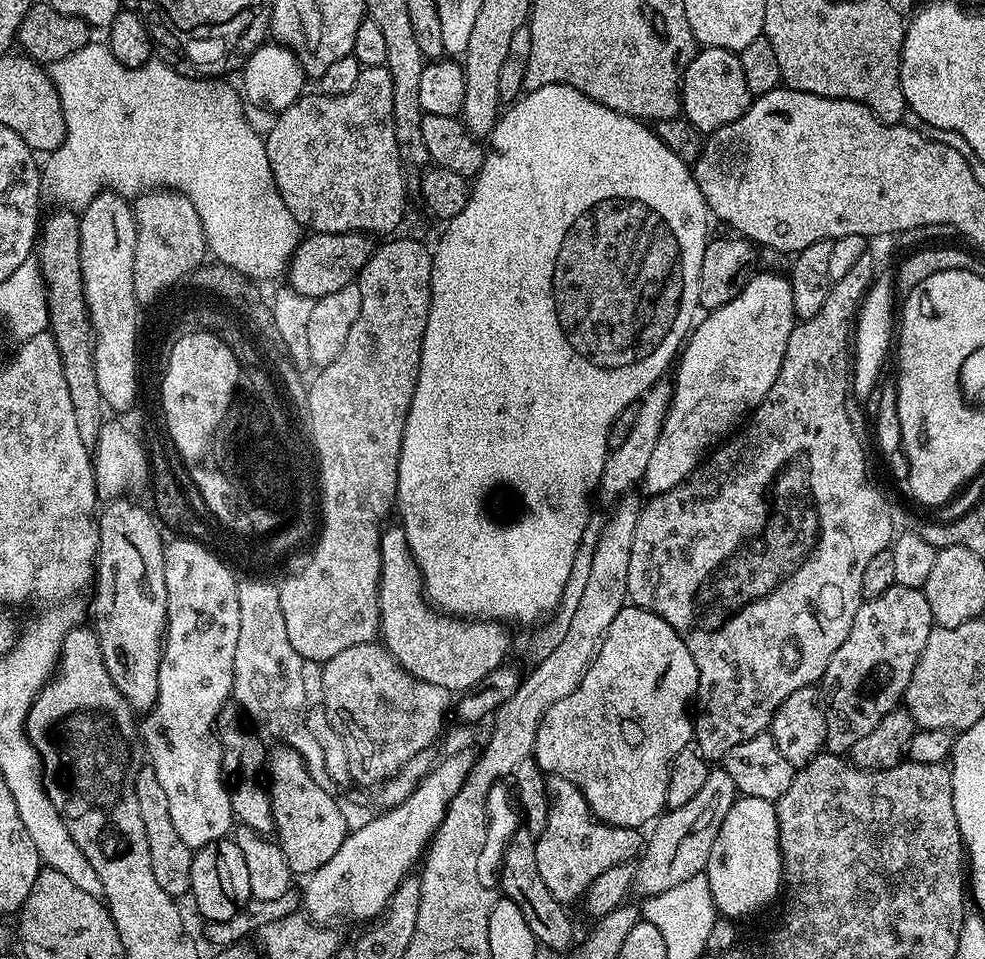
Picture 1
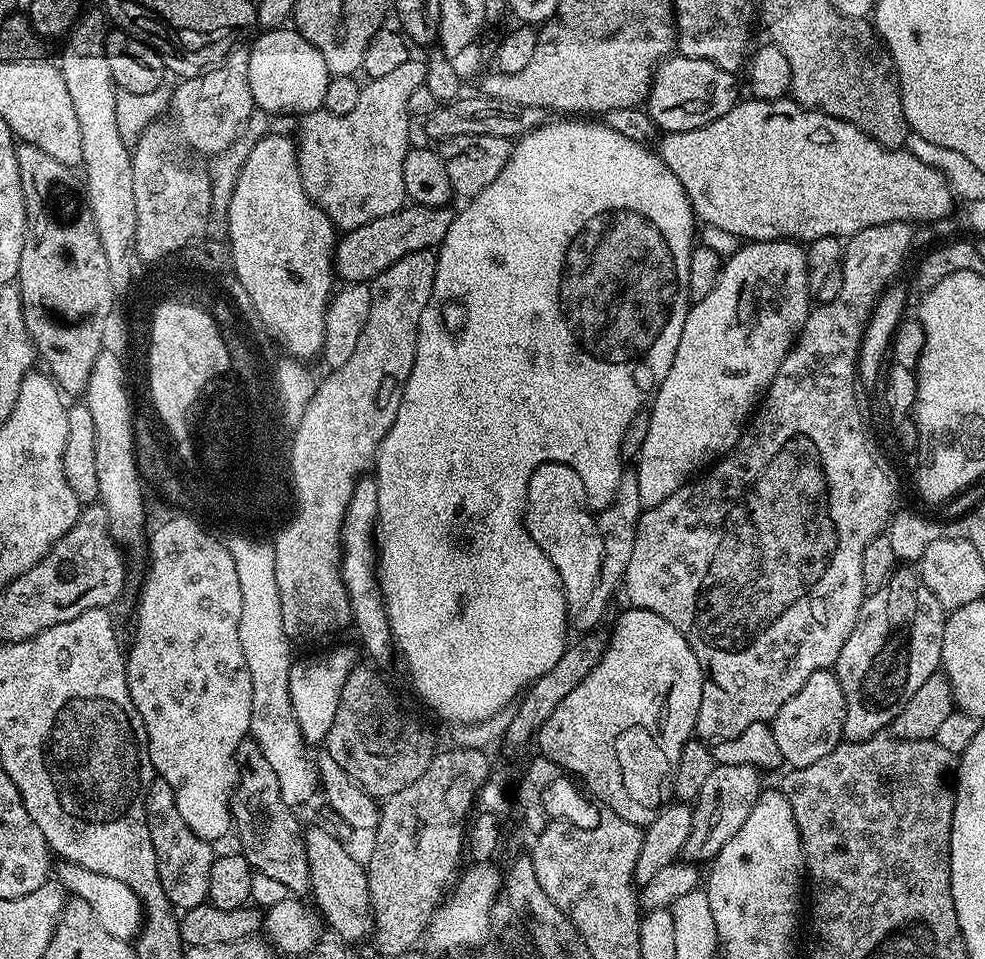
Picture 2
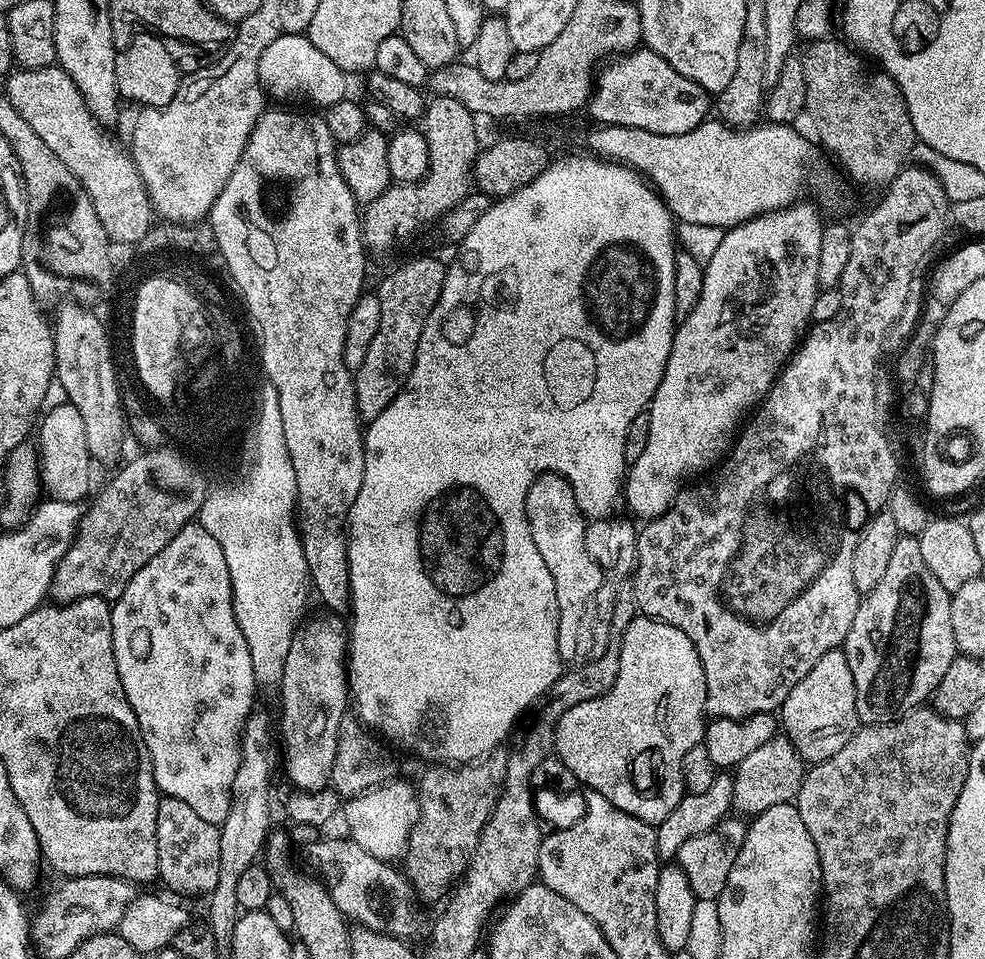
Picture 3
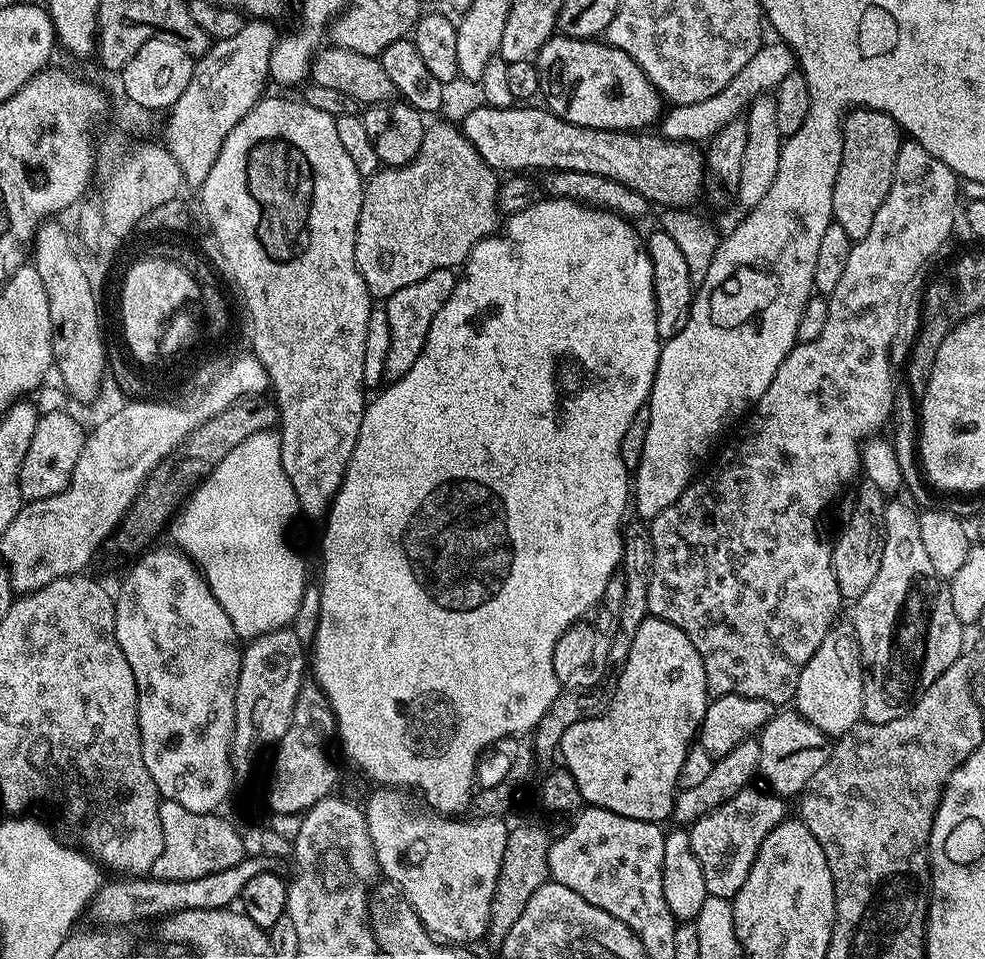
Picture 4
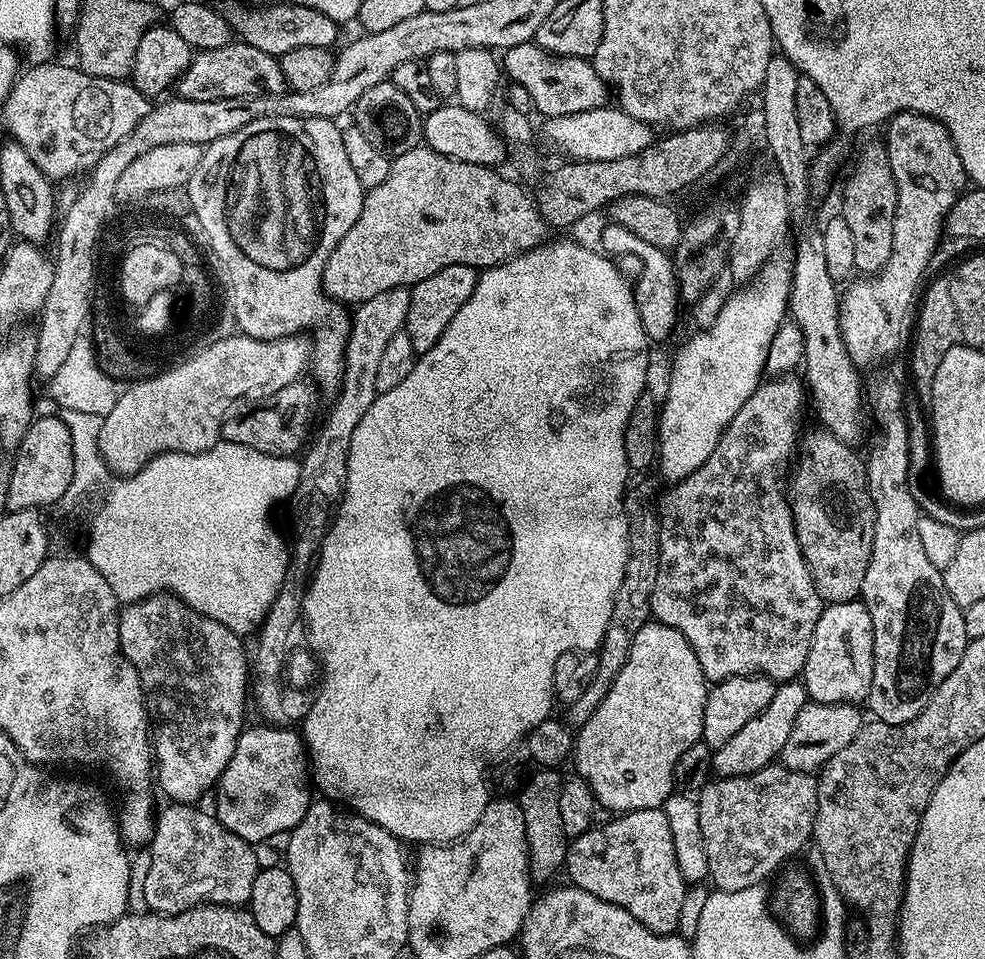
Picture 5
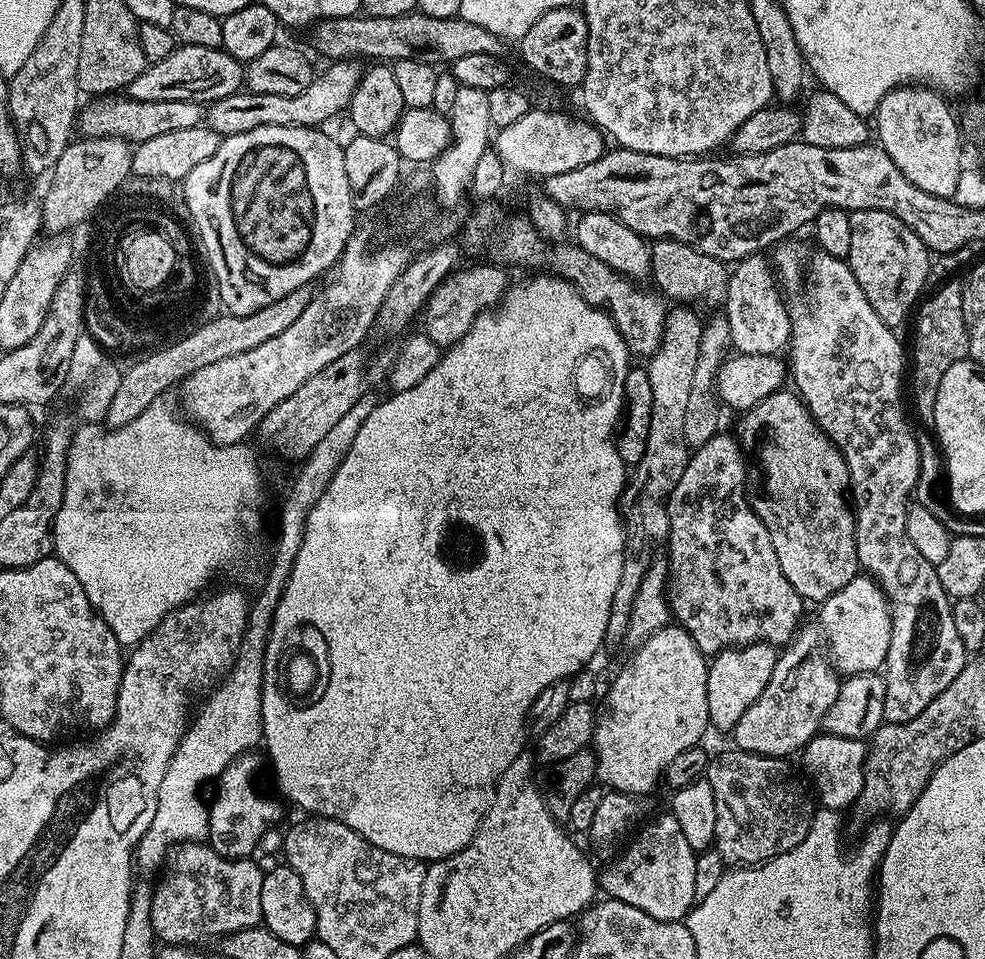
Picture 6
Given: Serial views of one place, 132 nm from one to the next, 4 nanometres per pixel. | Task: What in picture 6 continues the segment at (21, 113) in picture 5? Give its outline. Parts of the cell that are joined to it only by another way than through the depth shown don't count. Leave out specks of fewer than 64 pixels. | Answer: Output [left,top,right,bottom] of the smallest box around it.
[78,94,206,142]

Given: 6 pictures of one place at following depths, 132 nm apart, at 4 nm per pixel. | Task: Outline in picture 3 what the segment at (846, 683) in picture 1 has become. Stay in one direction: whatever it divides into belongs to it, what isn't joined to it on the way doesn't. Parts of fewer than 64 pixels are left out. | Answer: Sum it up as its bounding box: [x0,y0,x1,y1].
[842,535,958,725]

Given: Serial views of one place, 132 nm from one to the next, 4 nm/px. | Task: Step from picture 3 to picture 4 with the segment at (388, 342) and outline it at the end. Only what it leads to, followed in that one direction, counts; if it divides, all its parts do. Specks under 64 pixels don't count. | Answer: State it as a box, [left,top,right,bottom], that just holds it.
[384,269,457,381]

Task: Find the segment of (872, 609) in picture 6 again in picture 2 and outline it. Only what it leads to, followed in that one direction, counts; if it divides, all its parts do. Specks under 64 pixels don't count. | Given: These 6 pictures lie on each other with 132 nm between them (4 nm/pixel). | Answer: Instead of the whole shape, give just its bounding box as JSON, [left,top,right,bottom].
[770,671,846,769]

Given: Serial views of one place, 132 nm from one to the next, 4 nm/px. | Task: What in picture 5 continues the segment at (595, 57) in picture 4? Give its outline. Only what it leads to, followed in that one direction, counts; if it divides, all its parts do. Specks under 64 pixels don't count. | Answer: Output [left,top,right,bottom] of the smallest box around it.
[502,42,610,118]

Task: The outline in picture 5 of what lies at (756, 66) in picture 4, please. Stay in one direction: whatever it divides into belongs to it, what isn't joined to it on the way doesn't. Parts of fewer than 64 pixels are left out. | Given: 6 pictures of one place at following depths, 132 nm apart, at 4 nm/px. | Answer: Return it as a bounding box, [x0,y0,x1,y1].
[540,105,654,161]

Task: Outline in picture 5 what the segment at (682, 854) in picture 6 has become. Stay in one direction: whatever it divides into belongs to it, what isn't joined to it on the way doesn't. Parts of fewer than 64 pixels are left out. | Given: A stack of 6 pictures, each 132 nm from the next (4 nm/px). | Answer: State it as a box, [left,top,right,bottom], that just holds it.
[566,808,686,936]

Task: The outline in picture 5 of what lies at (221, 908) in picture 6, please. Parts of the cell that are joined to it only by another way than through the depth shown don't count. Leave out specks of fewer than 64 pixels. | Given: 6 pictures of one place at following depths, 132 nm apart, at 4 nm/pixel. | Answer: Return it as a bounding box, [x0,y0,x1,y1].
[145,802,262,916]

